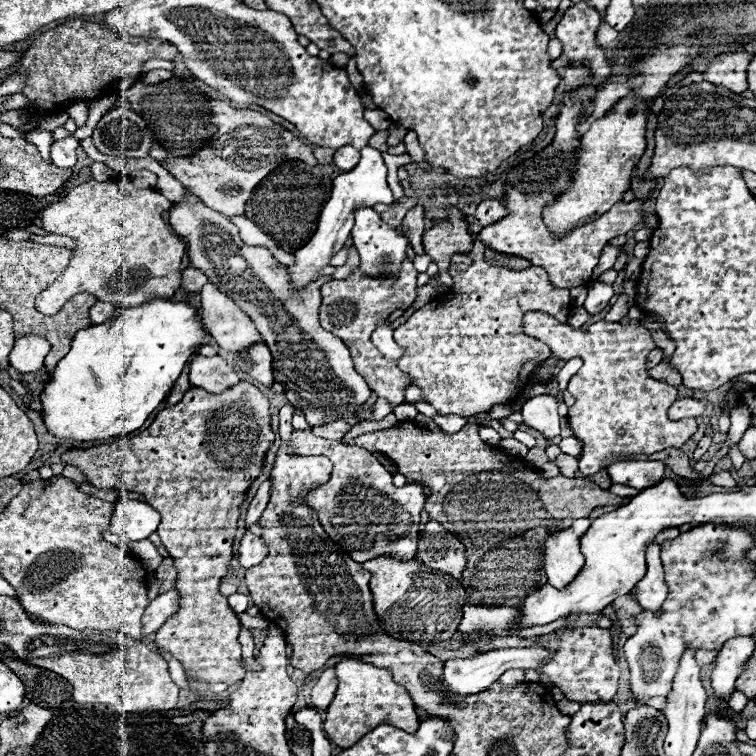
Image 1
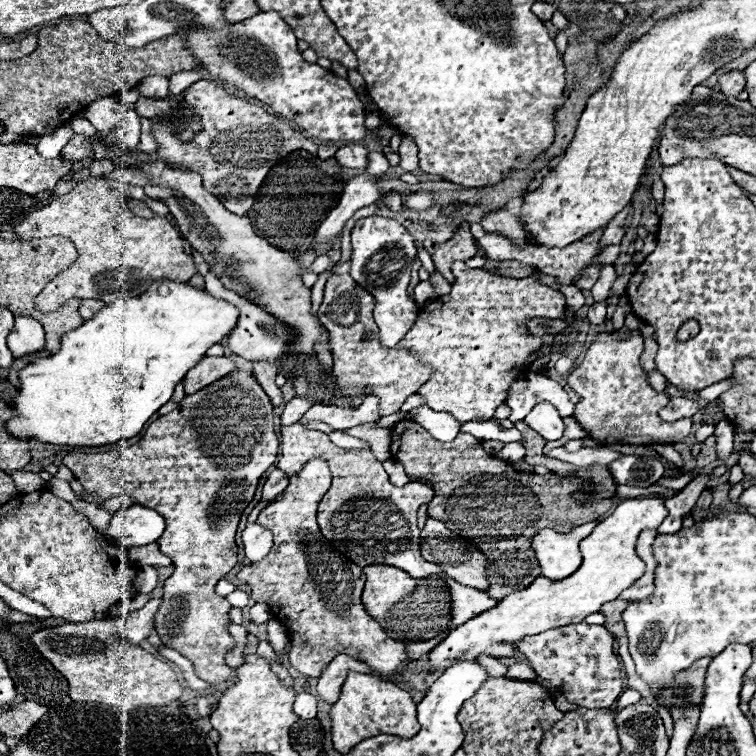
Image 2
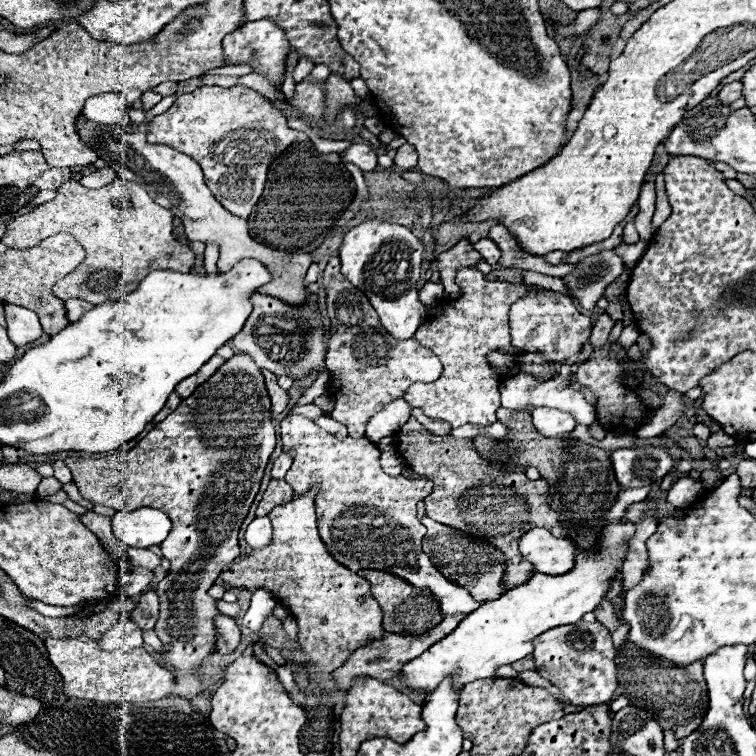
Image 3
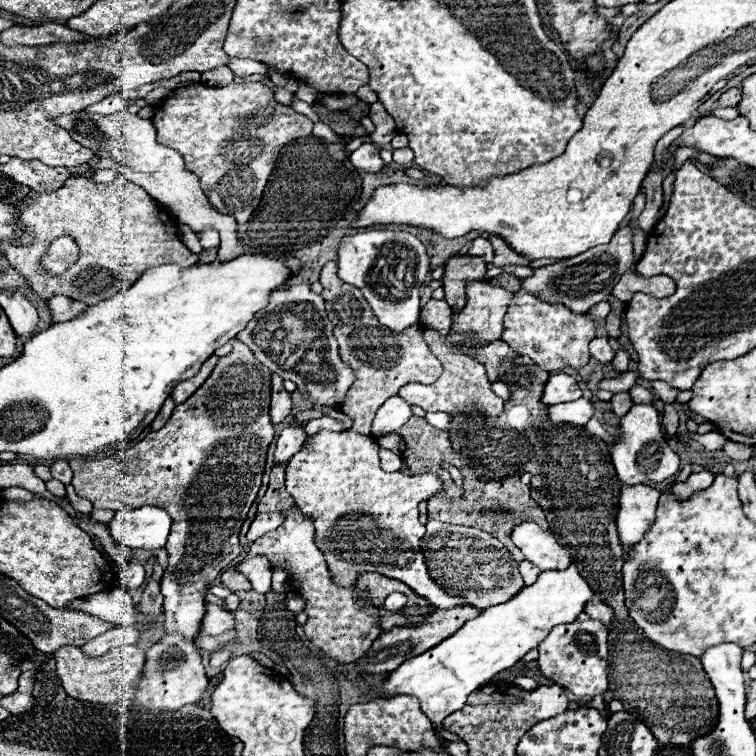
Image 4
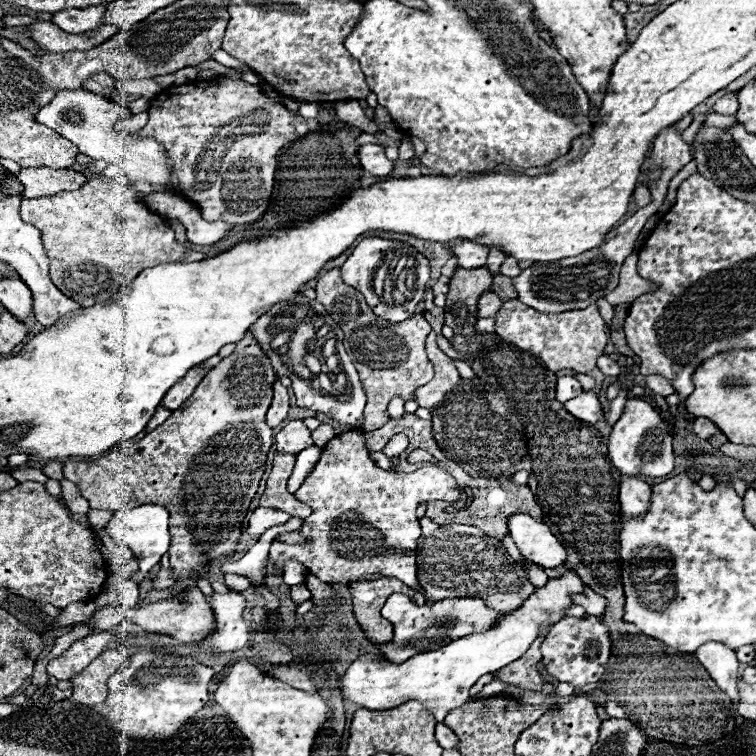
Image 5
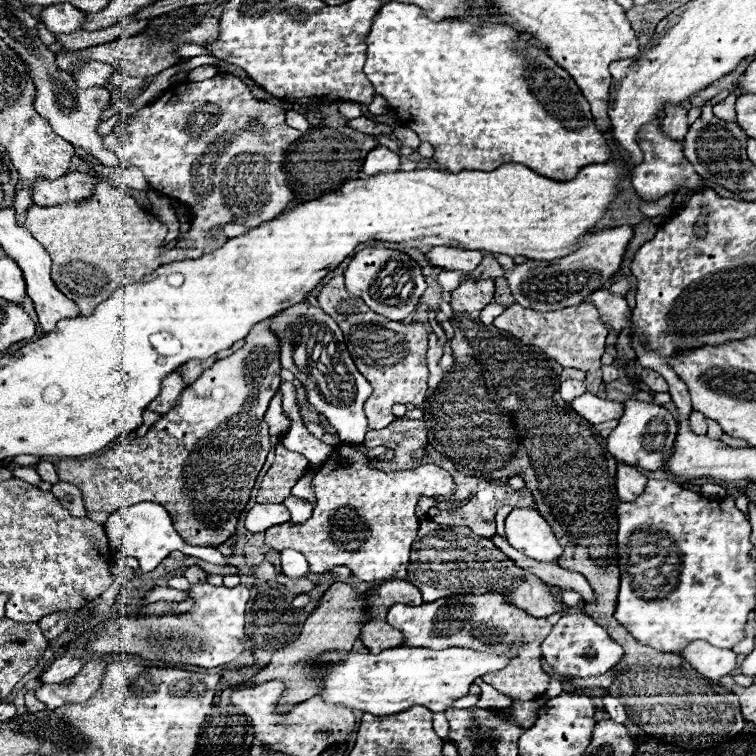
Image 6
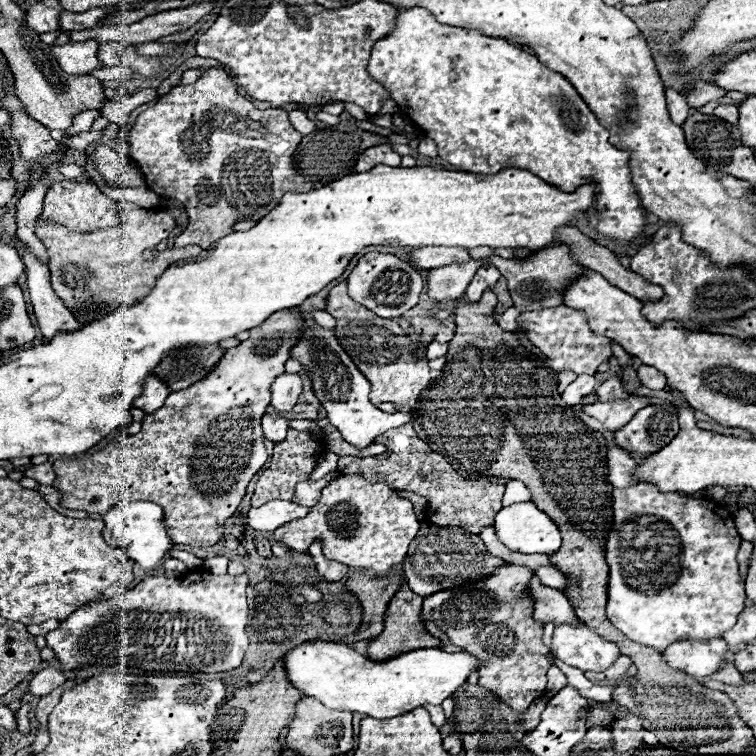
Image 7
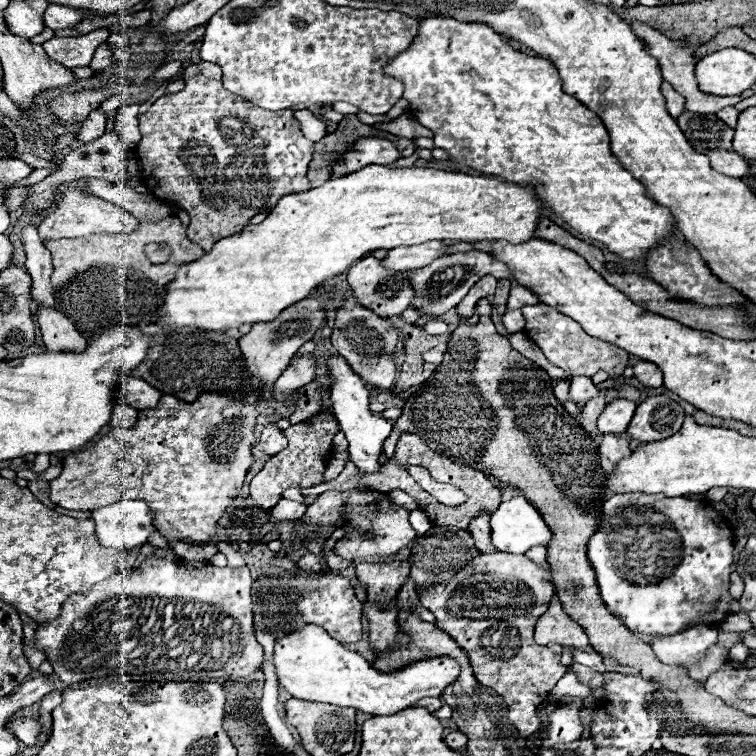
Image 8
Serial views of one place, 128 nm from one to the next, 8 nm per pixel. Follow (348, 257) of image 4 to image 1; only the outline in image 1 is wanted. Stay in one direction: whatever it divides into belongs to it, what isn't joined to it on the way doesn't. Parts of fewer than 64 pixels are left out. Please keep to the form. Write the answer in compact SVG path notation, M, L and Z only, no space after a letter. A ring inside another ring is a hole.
M364 208L364 210L356 210L356 222L354 222L354 228L352 228L352 240L354 240L354 246L360 254L360 270L362 274L366 276L372 276L372 278L390 278L394 276L404 258L406 258L406 250L410 246L408 238L392 228L390 224L386 224L378 212L374 212L372 208ZM380 320L378 328L372 334L372 342L376 348L390 360L400 360L402 348L394 342L394 328L390 326L390 320Z

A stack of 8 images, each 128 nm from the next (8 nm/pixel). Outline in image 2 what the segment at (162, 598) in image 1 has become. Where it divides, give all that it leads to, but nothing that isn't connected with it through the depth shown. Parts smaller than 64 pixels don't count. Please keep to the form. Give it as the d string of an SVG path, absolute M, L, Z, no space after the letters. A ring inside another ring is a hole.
M152 598L146 602L144 608L128 614L120 620L120 634L128 644L140 644L154 626L154 616L160 606L160 598Z

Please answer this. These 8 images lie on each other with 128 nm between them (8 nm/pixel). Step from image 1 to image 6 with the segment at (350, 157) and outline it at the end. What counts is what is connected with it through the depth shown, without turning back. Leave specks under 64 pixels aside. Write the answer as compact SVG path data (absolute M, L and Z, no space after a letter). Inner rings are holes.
M378 146L368 152L364 160L364 172L368 176L378 174L378 172L396 172L400 166L400 156L386 146Z

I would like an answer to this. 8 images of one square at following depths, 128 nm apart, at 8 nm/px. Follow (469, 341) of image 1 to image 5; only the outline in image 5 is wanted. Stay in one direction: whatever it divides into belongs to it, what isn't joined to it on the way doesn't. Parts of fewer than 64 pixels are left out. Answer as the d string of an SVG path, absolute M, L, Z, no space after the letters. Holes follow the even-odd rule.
M486 292L478 300L478 314L480 316L494 316L500 310L500 306L502 306L502 300L494 292ZM430 332L426 338L426 352L430 362L434 364L434 378L416 392L416 402L424 408L436 408L442 404L448 392L458 384L460 374L452 360L438 348L436 344L436 332Z

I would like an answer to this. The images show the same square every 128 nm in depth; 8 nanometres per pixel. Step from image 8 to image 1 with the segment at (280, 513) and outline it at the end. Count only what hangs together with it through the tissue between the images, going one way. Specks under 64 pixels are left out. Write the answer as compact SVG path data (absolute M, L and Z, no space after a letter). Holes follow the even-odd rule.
M246 530L244 538L240 542L240 556L238 556L240 560L238 562L244 568L252 568L252 566L258 566L266 558L266 554L268 554L268 546L262 540L262 536L256 536Z

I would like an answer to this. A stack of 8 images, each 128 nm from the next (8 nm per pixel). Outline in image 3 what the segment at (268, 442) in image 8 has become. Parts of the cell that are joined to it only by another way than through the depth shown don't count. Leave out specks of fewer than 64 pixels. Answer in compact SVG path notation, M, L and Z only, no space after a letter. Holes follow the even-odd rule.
M262 370L262 374L266 378L266 388L268 388L268 394L270 394L270 400L272 400L272 418L278 418L288 406L288 392L278 386L276 374L272 374L268 370Z

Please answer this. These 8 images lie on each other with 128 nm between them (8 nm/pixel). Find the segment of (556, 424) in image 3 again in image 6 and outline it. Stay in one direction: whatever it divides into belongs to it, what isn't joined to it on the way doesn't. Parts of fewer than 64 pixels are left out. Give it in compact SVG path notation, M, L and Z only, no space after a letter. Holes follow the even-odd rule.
M586 392L580 398L576 398L570 406L582 418L586 418L592 424L602 424L606 420L620 420L622 414L624 414L624 404L622 402L598 398L596 394L590 394L590 392Z

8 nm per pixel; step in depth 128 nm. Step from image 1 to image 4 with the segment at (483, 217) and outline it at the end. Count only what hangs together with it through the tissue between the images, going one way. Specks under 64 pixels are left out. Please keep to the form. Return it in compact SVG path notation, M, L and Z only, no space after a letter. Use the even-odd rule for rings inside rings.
M490 236L490 242L494 246L494 260L492 260L492 266L508 266L508 264L520 264L520 266L526 266L530 260L526 260L524 256L516 254L502 238L494 238Z

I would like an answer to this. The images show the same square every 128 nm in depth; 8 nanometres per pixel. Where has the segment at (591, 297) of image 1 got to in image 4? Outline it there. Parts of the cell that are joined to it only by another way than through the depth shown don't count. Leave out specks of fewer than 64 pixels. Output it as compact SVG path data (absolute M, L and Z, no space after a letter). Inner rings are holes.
M596 338L596 340L590 344L590 354L592 354L600 364L610 364L612 358L614 358L612 348L608 346L608 338Z

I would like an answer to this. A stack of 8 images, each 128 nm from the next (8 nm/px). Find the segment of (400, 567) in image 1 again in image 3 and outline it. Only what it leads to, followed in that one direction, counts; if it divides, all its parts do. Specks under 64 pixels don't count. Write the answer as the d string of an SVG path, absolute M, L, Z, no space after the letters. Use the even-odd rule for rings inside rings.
M360 570L358 574L370 582L370 592L378 600L384 614L384 630L398 634L422 634L440 624L440 604L436 602L436 598L432 598L432 594L428 594L428 590L416 590L414 586L408 586L408 582L404 582L402 578L396 578L394 574L384 574L380 570Z

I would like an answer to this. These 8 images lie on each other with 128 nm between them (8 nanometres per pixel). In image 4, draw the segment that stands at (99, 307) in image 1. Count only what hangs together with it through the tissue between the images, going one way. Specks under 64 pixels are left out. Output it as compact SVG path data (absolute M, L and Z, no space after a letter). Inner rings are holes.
M50 296L46 298L46 306L50 310L52 322L64 322L68 318L74 318L74 314L80 314L84 308L88 308L84 302L72 300L68 296Z

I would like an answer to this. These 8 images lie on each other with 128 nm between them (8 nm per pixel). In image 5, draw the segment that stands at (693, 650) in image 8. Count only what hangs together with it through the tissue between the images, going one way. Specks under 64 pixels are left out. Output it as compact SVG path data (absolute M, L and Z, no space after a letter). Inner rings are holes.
M706 642L702 644L694 656L700 660L700 664L710 672L714 682L724 690L734 702L738 698L738 660L736 652L724 644L718 642Z

